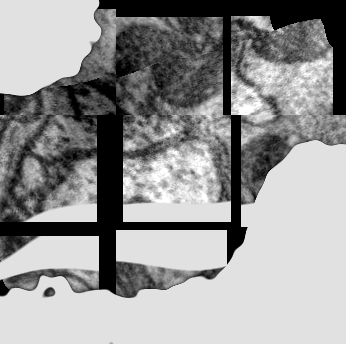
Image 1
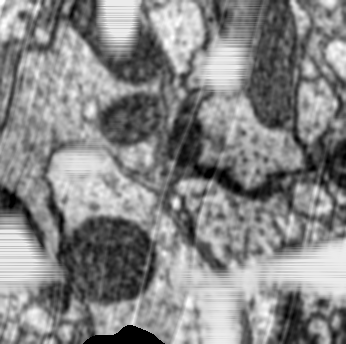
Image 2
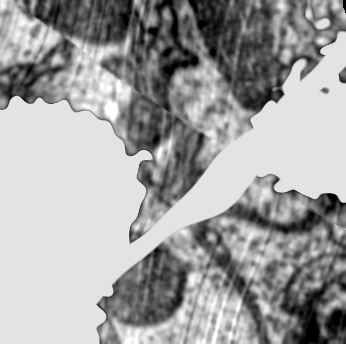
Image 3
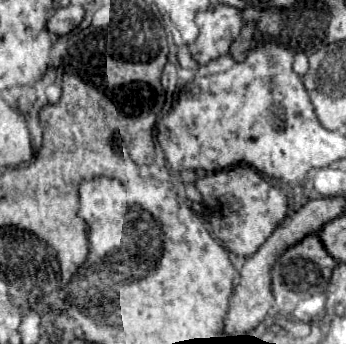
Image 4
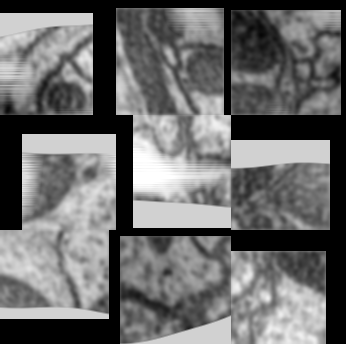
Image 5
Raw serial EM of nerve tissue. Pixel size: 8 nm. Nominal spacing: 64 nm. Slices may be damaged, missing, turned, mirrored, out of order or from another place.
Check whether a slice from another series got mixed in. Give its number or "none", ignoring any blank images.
none

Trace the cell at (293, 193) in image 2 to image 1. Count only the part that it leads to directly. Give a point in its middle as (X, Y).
(32, 175)

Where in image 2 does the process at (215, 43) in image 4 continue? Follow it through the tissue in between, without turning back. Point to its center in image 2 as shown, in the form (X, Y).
(196, 80)

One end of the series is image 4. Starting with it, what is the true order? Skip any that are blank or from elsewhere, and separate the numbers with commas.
4, 5, 1, 3, 2

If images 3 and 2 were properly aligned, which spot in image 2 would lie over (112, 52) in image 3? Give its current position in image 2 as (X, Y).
(133, 94)

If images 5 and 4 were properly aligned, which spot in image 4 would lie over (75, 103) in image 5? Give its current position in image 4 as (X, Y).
(312, 280)

